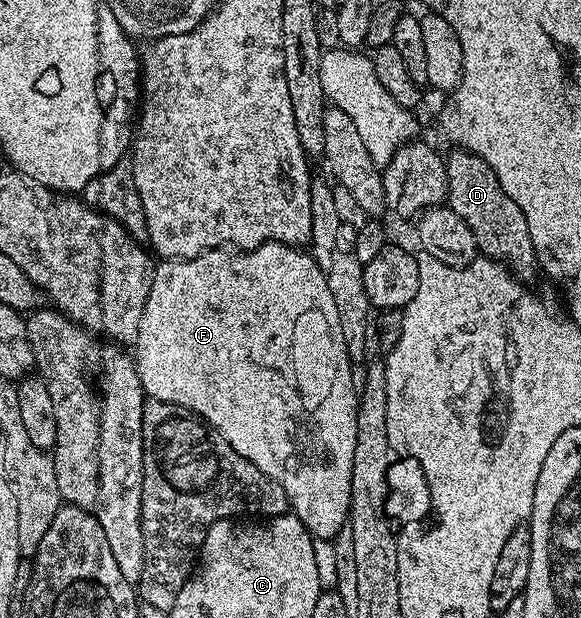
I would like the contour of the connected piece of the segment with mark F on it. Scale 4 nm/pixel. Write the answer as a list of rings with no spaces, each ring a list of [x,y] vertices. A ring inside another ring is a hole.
[[[268,240],[266,243],[256,246],[249,250],[229,250],[226,252],[225,247],[213,248],[210,252],[202,252],[196,258],[188,258],[187,260],[164,260],[159,259],[154,265],[154,277],[152,278],[152,286],[148,290],[148,302],[144,302],[144,314],[140,314],[140,330],[138,331],[138,339],[132,345],[132,359],[138,370],[138,377],[142,383],[142,391],[149,399],[159,400],[160,402],[168,402],[175,404],[181,408],[188,408],[195,416],[201,418],[205,423],[209,424],[215,432],[226,439],[228,446],[232,446],[232,450],[236,450],[236,454],[240,454],[244,458],[248,458],[248,462],[252,462],[265,476],[272,478],[280,486],[284,486],[284,494],[290,503],[289,511],[293,515],[300,518],[300,522],[304,522],[304,526],[309,530],[310,535],[315,540],[324,539],[333,541],[334,537],[340,534],[342,528],[347,527],[350,516],[350,495],[352,494],[352,454],[356,450],[356,418],[358,417],[358,398],[359,389],[354,388],[354,372],[352,361],[346,343],[344,342],[344,334],[340,330],[340,314],[336,314],[336,302],[332,302],[332,293],[328,290],[328,282],[324,278],[324,274],[320,270],[318,263],[314,261],[313,255],[309,251],[303,250],[301,247],[292,244],[281,244],[275,240]]]

